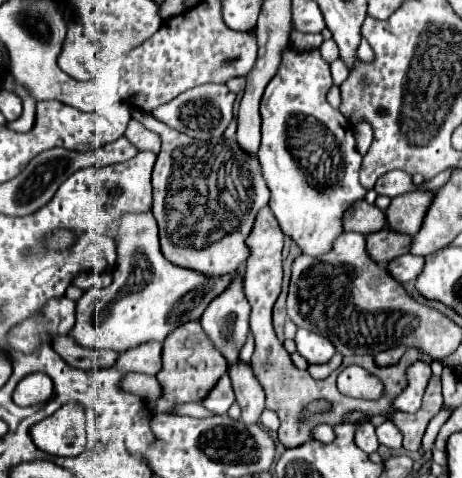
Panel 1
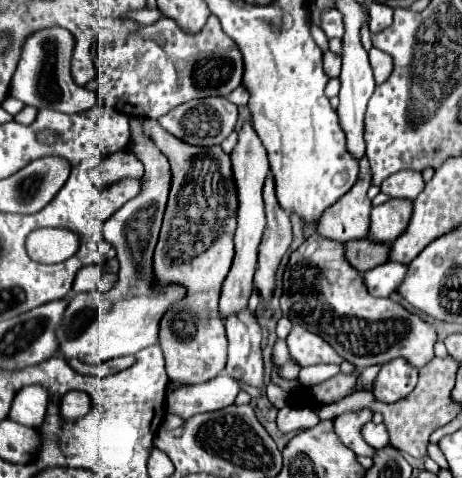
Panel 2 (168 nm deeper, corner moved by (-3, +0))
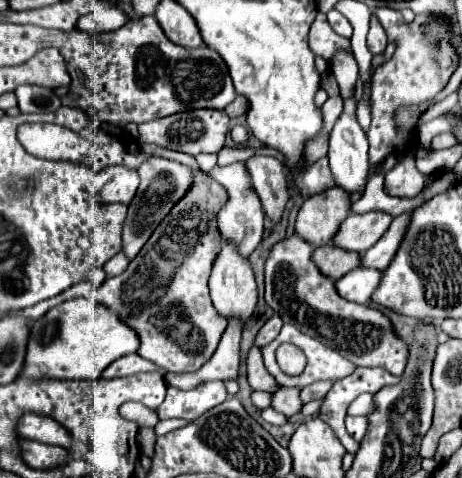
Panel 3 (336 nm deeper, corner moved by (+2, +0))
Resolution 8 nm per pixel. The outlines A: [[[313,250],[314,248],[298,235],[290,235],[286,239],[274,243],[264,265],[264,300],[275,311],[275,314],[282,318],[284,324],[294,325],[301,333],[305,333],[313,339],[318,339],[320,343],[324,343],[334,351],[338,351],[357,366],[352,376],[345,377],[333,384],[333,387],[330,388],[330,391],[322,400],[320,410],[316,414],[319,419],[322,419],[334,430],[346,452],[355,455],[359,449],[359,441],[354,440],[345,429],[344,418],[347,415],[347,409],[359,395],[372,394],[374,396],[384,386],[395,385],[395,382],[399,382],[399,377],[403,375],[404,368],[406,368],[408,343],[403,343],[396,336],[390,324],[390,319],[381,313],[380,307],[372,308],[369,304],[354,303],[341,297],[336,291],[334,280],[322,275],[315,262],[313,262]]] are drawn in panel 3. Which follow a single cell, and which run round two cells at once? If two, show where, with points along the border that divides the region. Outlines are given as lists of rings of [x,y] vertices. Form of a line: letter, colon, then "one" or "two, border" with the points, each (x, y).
A: two, border (357, 368), (380, 367), (398, 377)

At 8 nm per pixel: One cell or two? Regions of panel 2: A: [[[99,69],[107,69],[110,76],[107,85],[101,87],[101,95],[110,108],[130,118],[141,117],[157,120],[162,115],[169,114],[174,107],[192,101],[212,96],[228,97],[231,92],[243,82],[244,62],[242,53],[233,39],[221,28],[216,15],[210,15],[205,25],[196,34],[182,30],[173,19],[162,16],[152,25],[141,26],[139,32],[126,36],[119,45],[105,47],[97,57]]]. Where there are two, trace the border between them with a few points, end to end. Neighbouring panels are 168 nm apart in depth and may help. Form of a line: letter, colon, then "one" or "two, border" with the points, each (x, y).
A: one

